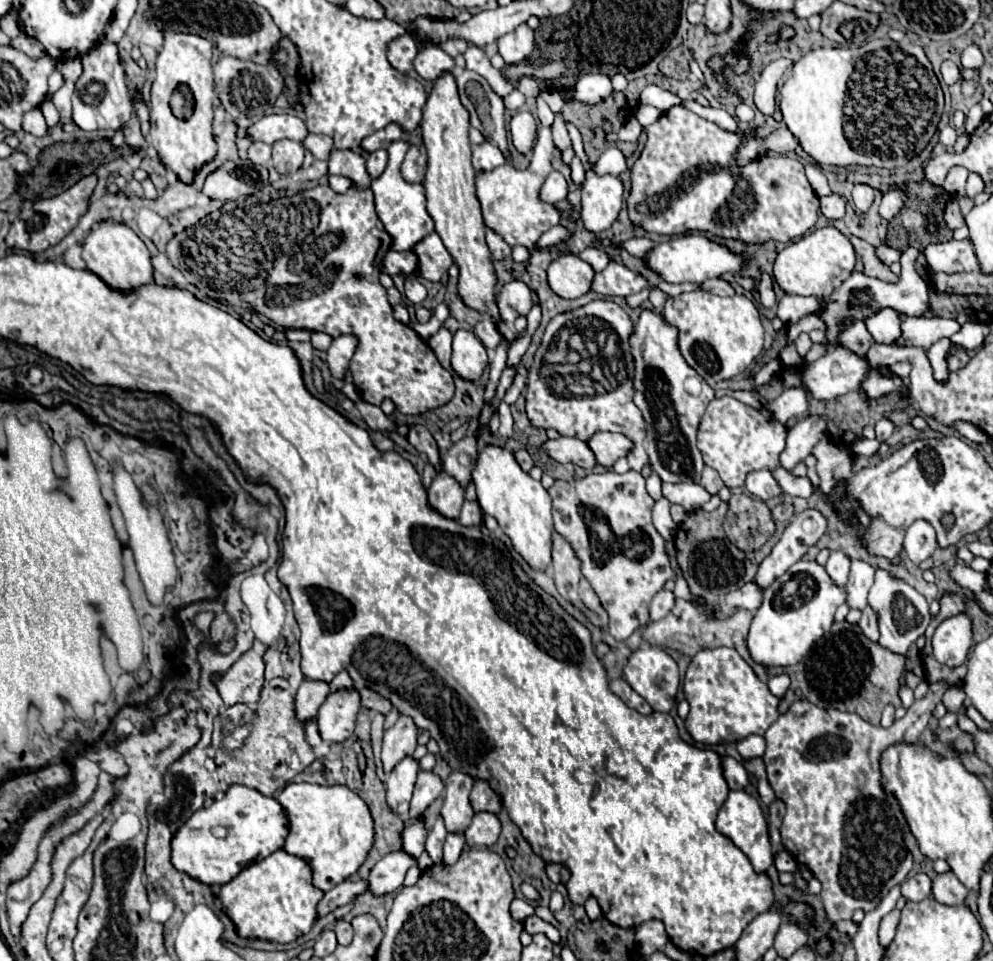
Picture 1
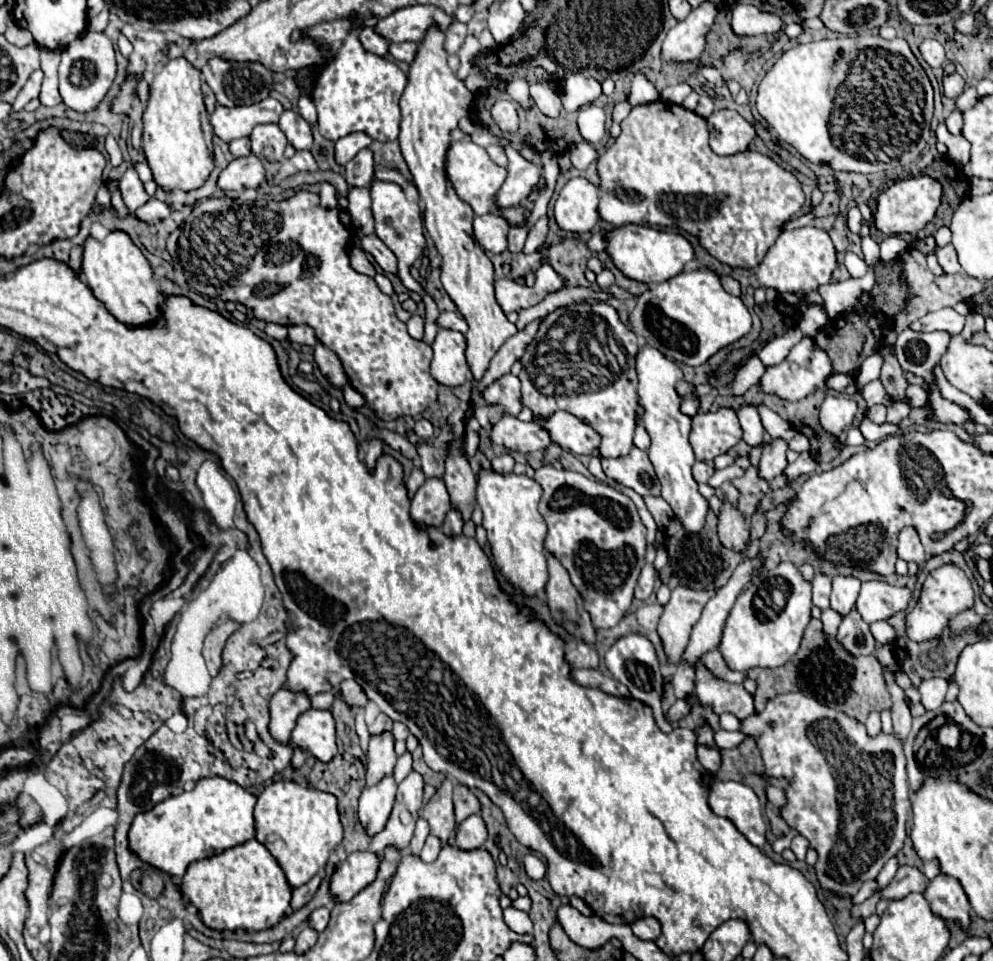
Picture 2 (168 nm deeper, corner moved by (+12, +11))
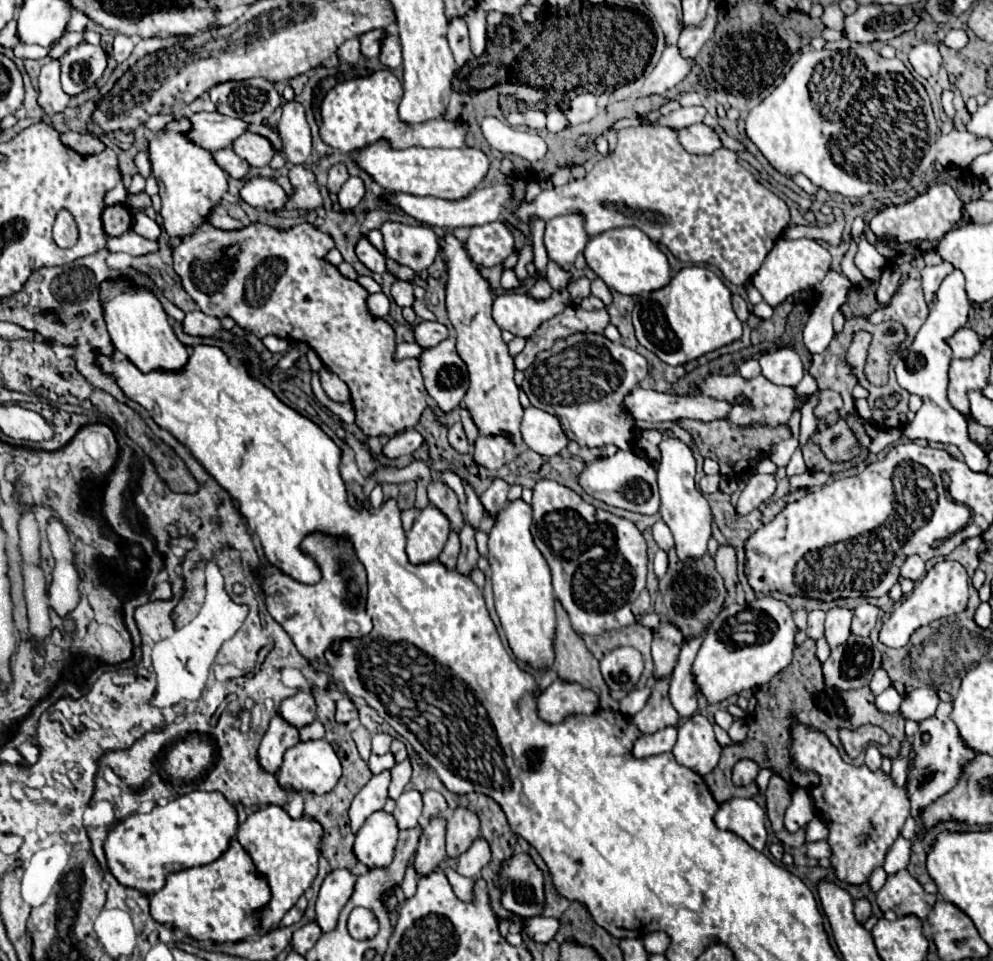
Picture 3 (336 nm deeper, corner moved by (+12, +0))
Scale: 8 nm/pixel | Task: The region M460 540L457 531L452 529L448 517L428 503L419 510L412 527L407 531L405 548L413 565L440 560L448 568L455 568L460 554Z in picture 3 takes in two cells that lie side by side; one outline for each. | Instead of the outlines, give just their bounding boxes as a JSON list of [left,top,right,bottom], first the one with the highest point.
[[405,503,452,565],[438,530,460,568]]

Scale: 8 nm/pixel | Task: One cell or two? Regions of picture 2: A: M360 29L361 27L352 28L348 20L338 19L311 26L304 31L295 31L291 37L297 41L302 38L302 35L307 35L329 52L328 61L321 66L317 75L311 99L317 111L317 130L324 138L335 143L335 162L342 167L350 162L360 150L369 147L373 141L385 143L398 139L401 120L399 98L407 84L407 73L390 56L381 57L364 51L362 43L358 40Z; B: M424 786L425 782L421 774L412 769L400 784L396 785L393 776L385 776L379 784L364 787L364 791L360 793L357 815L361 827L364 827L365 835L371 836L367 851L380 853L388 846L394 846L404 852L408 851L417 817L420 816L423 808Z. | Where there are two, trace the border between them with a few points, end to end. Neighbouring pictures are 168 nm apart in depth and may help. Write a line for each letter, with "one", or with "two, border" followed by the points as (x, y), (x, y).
A: two, border (372, 141), (361, 131), (353, 131), (348, 135), (343, 135), (335, 143)
B: two, border (397, 785), (394, 803), (385, 826), (371, 837)

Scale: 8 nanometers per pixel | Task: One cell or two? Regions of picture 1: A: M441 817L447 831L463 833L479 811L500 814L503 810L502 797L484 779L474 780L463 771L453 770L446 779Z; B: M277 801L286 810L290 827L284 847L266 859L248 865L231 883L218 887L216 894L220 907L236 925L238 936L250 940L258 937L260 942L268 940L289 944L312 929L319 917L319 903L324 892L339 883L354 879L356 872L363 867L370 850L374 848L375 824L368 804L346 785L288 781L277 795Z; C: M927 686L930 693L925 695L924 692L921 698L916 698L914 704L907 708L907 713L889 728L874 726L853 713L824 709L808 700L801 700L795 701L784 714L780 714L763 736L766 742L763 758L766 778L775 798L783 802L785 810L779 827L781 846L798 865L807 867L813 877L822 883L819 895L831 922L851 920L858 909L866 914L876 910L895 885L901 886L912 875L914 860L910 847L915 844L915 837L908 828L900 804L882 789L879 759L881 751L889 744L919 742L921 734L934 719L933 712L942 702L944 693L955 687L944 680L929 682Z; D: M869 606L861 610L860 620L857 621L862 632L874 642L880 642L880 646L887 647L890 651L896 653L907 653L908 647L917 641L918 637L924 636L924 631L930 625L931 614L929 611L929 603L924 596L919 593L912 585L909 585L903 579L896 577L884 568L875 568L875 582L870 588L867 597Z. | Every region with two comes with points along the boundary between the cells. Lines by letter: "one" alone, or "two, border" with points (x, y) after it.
A: two, border (475, 780), (468, 796), (474, 812)
B: two, border (282, 848), (291, 854), (301, 856), (309, 864), (312, 872), (312, 882), (324, 891)
C: one
D: two, border (869, 605), (876, 616), (879, 641)

